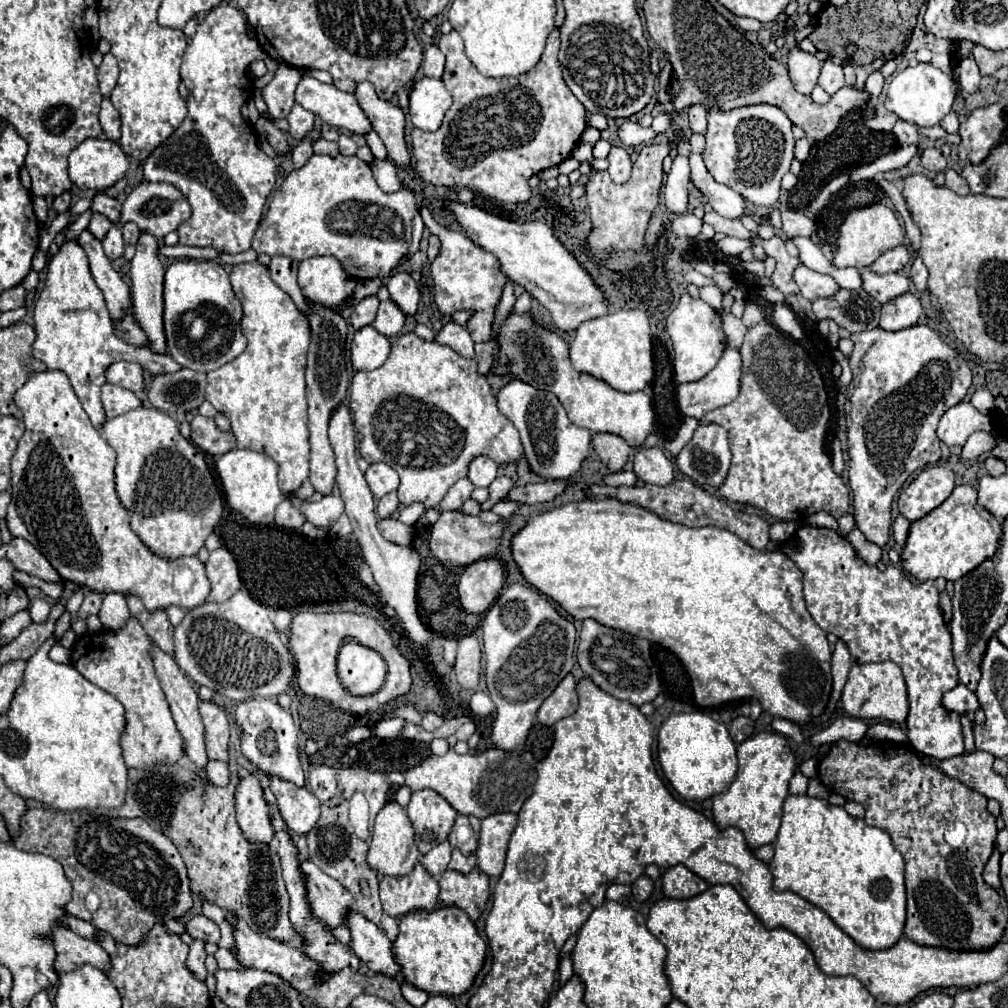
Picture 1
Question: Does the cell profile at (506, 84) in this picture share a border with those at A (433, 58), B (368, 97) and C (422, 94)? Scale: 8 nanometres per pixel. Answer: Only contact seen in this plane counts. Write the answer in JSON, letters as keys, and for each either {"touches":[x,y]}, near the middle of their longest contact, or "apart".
{"A":{"touches":[444,58]},"B":{"touches":[411,159]},"C":{"touches":[445,112]}}

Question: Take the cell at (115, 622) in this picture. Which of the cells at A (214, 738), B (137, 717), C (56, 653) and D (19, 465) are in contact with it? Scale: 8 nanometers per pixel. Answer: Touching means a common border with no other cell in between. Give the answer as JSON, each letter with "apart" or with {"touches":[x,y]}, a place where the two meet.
{"A":"apart","B":{"touches":[116,629]},"C":"apart","D":{"touches":[115,591]}}

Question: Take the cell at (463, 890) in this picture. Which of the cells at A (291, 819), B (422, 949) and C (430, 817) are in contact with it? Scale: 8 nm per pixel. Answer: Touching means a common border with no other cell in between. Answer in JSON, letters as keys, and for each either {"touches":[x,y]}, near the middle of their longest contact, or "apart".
{"A":"apart","B":{"touches":[459,909]},"C":"apart"}

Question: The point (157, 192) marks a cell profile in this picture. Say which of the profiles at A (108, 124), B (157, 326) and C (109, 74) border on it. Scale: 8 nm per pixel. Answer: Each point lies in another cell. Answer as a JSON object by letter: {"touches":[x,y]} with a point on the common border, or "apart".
{"A":"apart","B":{"touches":[150,234]},"C":"apart"}

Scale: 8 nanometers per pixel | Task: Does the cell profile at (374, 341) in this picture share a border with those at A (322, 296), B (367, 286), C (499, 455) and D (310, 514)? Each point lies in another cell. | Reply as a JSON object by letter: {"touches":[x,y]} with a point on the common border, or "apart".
{"A":"apart","B":"apart","C":{"touches":[380,365]},"D":"apart"}

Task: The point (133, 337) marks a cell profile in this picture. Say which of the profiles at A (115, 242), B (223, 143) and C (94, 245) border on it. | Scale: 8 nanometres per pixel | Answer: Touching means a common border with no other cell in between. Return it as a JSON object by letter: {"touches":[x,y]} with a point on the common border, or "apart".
{"A":"apart","B":"apart","C":{"touches":[122,317]}}

